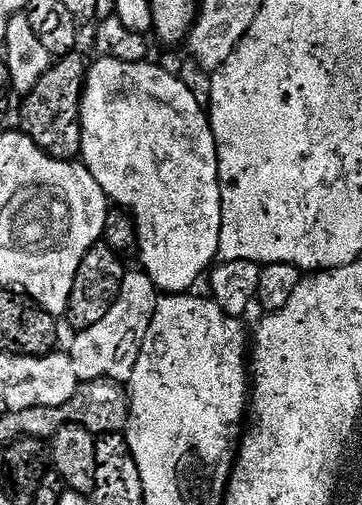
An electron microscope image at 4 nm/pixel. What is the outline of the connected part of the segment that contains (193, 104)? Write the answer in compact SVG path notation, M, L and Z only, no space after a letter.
M102 55L97 58L94 64L90 63L88 65L87 71L85 73L85 93L81 96L81 155L80 159L85 165L85 169L92 174L95 178L95 182L99 182L99 186L105 191L106 196L109 197L110 201L114 205L120 206L128 210L134 221L137 223L137 248L139 253L141 252L141 264L140 267L143 271L150 276L153 280L153 284L157 289L165 294L185 294L190 291L189 288L201 275L208 273L210 271L211 265L218 259L217 251L219 250L219 234L221 233L221 183L219 182L219 162L217 161L217 147L215 146L215 134L211 130L209 125L209 114L204 103L201 104L197 101L197 96L176 76L173 72L168 72L165 68L160 68L157 64L151 64L152 62L146 62L144 60L129 62L117 60L113 55Z

